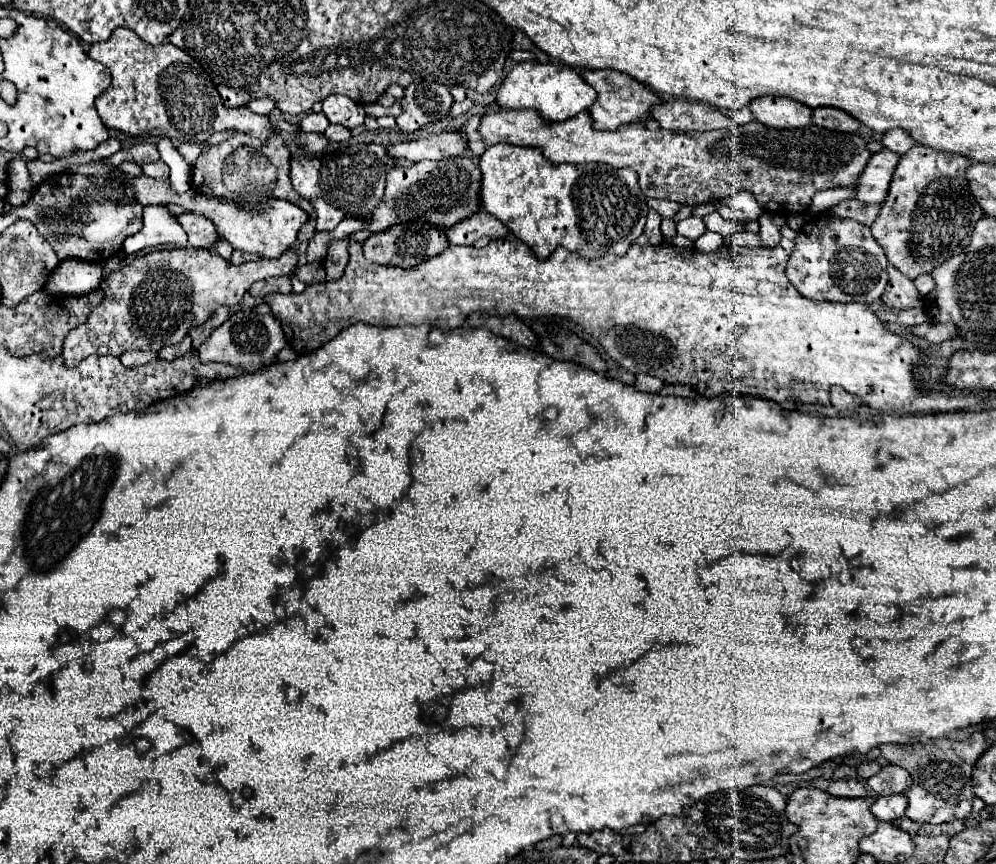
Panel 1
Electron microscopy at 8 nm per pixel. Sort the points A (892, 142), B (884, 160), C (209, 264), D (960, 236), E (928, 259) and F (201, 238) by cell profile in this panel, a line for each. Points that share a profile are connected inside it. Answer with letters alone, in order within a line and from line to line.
A
B
C
D E
F

